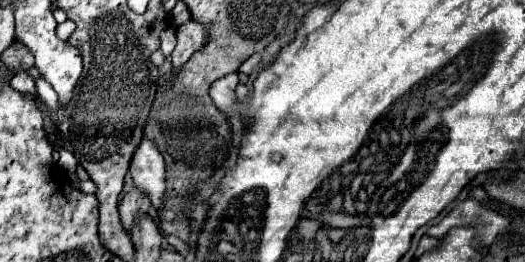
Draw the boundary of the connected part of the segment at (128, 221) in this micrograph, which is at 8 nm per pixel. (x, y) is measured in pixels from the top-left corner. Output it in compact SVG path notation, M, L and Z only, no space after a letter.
M133 186L125 194L125 198L121 200L121 204L119 204L119 214L121 214L123 226L129 230L133 226L133 222L135 222L137 212L147 212L149 206L151 206L151 202L149 202L147 194L143 194L137 186Z

